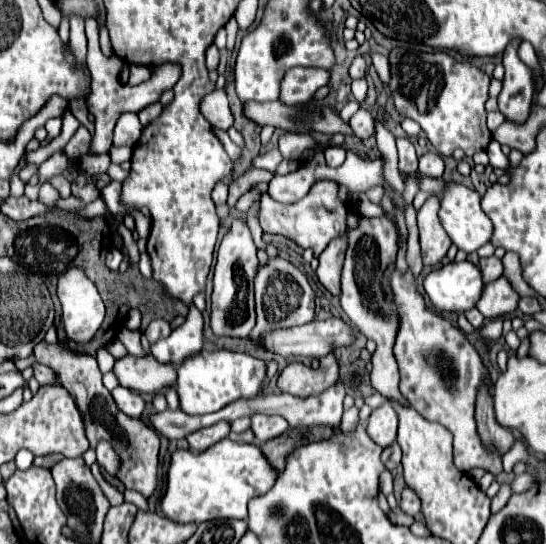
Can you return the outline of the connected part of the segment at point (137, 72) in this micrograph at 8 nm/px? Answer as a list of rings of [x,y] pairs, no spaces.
[[[131,64],[129,69],[130,69],[130,75],[128,79],[129,85],[134,86],[144,81],[147,81],[150,78],[149,75],[150,70],[148,66]]]

